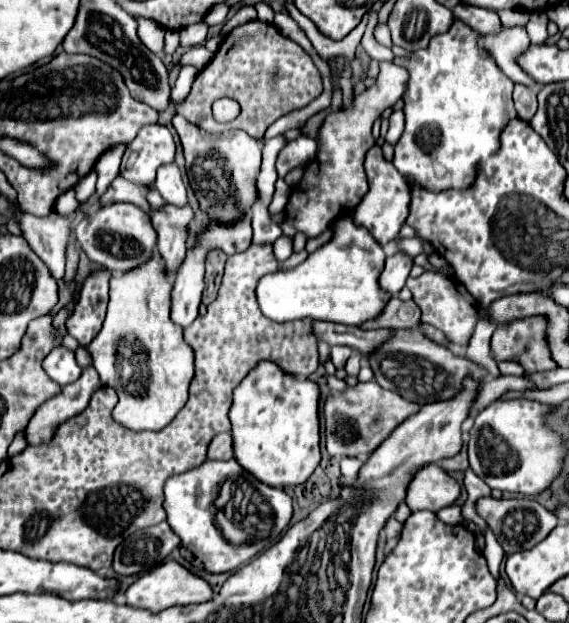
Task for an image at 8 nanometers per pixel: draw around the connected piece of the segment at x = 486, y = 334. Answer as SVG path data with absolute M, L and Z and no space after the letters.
M481 307L475 333L473 333L473 337L467 345L467 357L477 365L487 367L487 373L491 373L491 377L501 375L501 371L497 367L497 361L493 359L491 347L489 347L489 341L491 341L491 335L493 335L495 329L497 329L497 325L493 321L489 321L487 315L483 315L483 307Z

